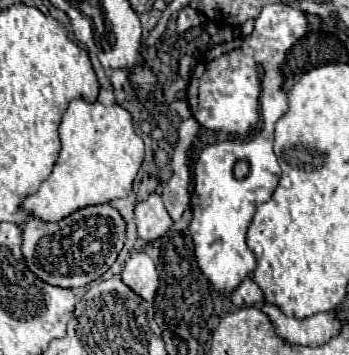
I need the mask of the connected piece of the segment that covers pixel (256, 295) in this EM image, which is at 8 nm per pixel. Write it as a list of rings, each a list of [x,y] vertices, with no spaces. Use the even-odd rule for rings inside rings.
[[[245,278],[239,284],[239,288],[231,294],[231,302],[241,308],[241,306],[261,306],[265,300],[259,286],[251,278]]]

